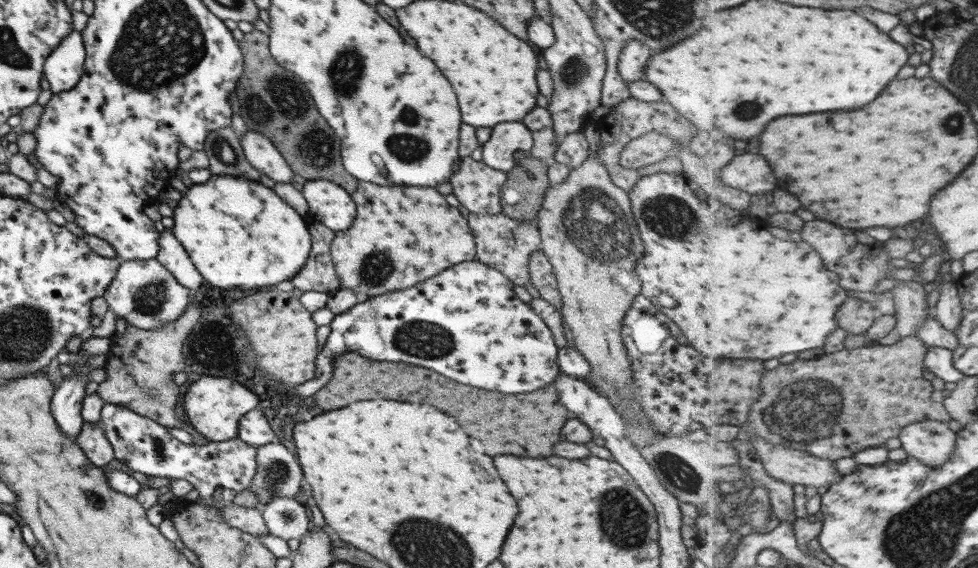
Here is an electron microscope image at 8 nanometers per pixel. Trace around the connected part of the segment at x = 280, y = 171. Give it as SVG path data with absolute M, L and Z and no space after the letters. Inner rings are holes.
M248 130L240 139L245 157L260 175L272 178L274 182L290 182L294 172L286 164L283 154L272 141L254 130Z

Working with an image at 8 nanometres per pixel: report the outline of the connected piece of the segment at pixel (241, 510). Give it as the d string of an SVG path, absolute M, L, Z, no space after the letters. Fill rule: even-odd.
M227 502L227 504L218 508L229 526L256 537L264 537L269 534L261 511L258 508L246 508L232 502Z

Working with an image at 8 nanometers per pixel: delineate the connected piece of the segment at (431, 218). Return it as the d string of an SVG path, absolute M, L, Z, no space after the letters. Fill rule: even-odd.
M359 181L358 187L356 187L356 191L351 194L351 197L354 198L354 202L356 202L356 218L348 230L336 233L334 240L332 240L330 244L330 252L336 274L338 275L338 279L340 279L339 288L352 289L352 291L358 295L358 302L360 303L382 293L410 288L430 277L435 277L436 274L455 264L477 258L476 246L473 234L467 223L467 218L462 216L457 207L448 204L446 196L436 191L435 188L423 186L376 186L376 184L372 184L372 182Z

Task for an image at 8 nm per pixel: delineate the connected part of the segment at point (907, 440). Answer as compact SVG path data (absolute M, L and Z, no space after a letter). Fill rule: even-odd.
M922 421L904 427L900 435L908 456L914 456L928 466L944 466L952 460L959 434L948 422Z

